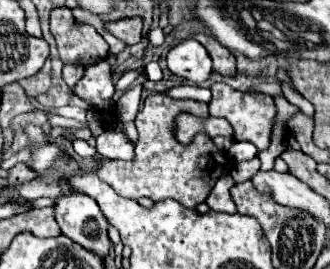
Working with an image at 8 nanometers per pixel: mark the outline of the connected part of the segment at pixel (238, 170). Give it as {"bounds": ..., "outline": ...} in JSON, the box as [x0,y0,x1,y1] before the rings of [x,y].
{"bounds":[230,156,260,184],"outline":[[[256,156],[256,158],[248,160],[248,162],[236,164],[236,166],[232,168],[230,176],[234,178],[234,182],[236,182],[236,184],[240,184],[240,182],[246,182],[246,180],[250,180],[250,178],[252,178],[252,176],[254,176],[258,170],[260,170],[260,160],[258,160],[258,156]]]}

